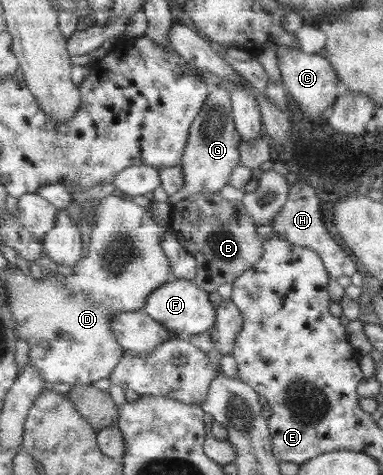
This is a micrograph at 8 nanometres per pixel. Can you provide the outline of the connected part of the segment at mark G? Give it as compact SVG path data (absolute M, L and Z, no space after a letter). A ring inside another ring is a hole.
M218 85L206 100L205 107L192 124L189 144L185 147L181 167L185 176L185 187L170 197L170 203L178 203L196 193L218 193L229 184L234 169L241 165L241 133L233 116L232 88Z

